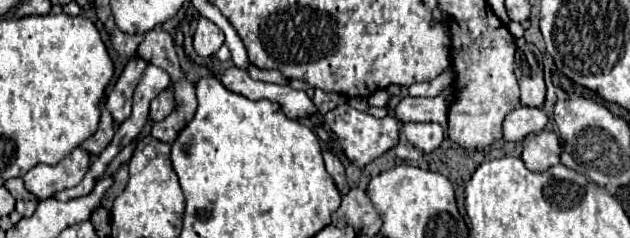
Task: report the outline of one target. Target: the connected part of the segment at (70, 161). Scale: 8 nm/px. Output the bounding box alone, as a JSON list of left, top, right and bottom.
[22,148,90,200]

